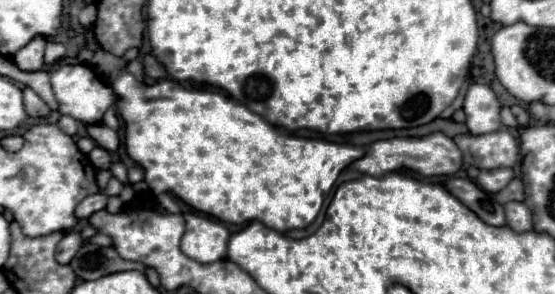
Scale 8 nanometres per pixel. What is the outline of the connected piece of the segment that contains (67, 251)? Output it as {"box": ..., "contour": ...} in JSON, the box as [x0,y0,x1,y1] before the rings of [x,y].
{"box":[56,231,82,263],"contour":[[[70,231],[64,235],[64,239],[58,243],[58,251],[56,251],[56,259],[60,263],[70,263],[72,257],[78,253],[78,249],[82,247],[82,235],[78,231]]]}

